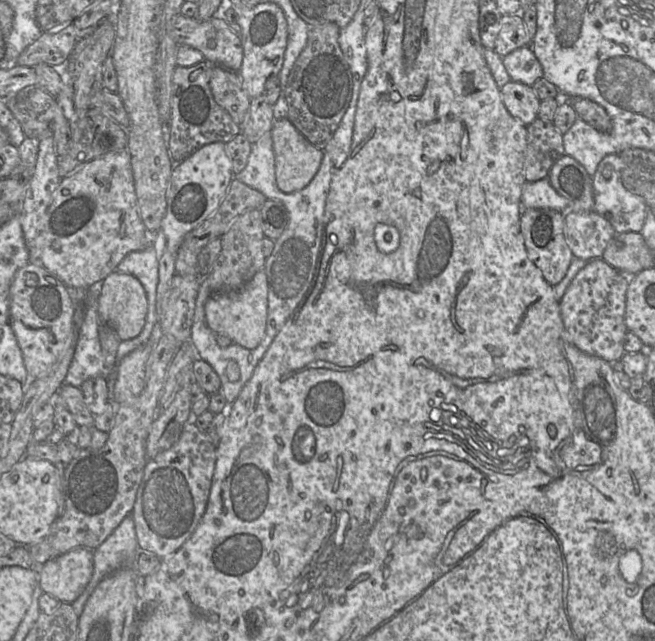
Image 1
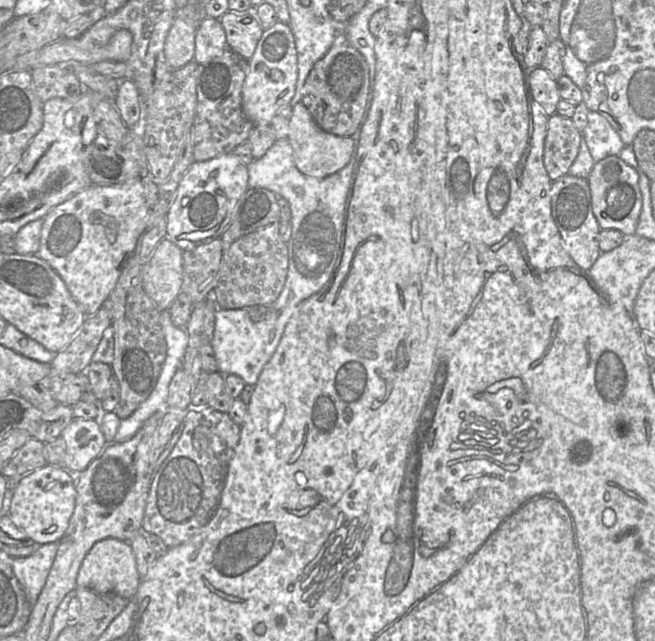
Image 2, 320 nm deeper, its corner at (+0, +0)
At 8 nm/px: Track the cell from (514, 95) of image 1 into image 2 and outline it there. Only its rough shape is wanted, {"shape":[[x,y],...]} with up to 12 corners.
{"shape":[[542,67],[529,69],[532,98],[547,116],[557,114],[557,81]]}

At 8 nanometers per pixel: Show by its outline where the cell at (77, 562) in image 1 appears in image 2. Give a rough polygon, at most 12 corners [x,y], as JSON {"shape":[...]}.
{"shape":[[129,542],[93,545],[77,587],[135,597],[141,578]]}

